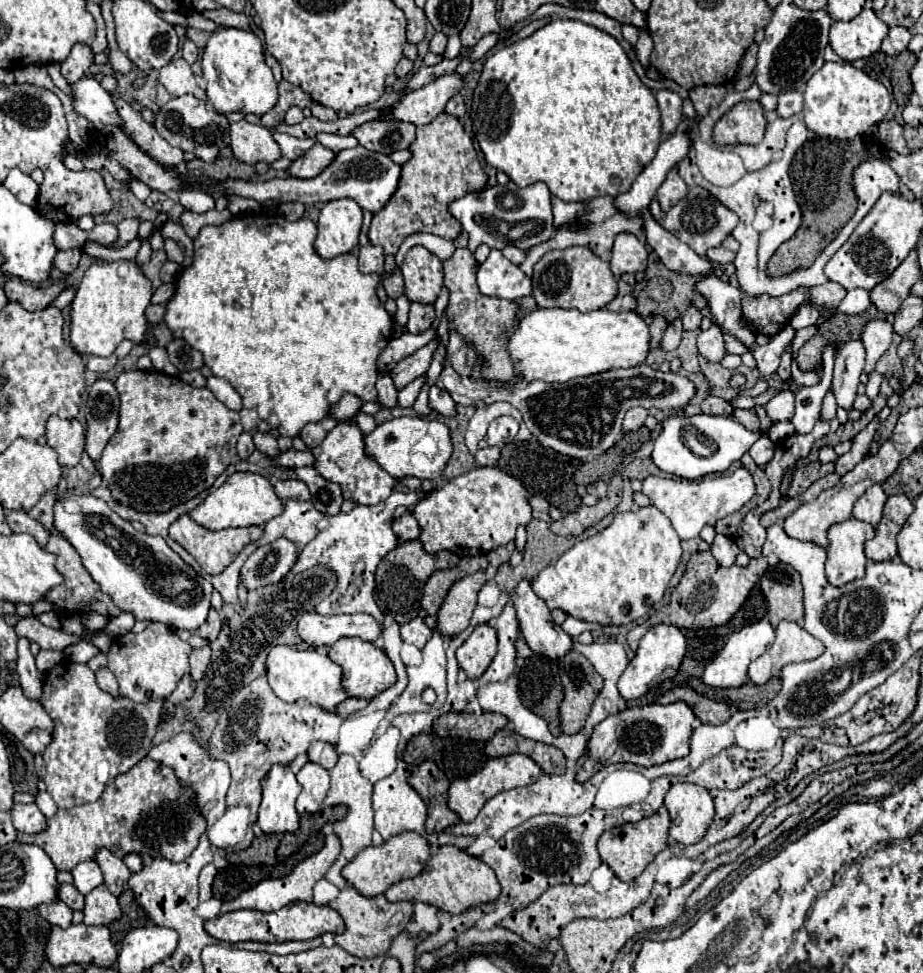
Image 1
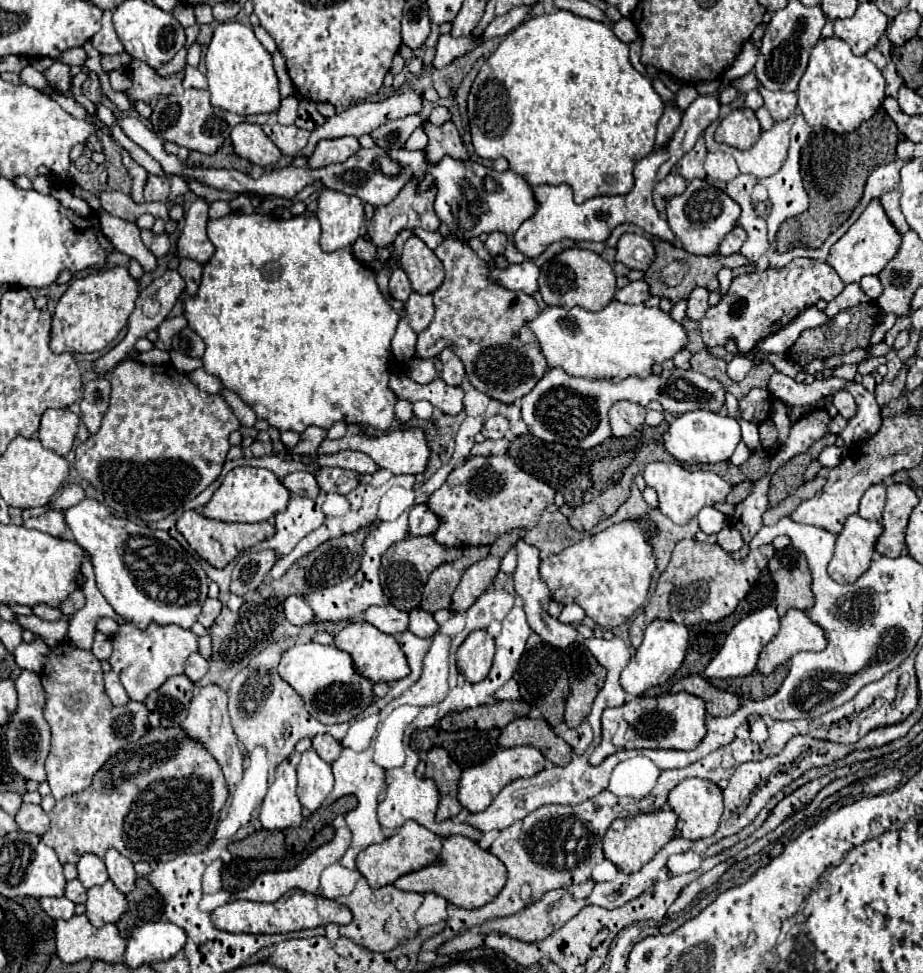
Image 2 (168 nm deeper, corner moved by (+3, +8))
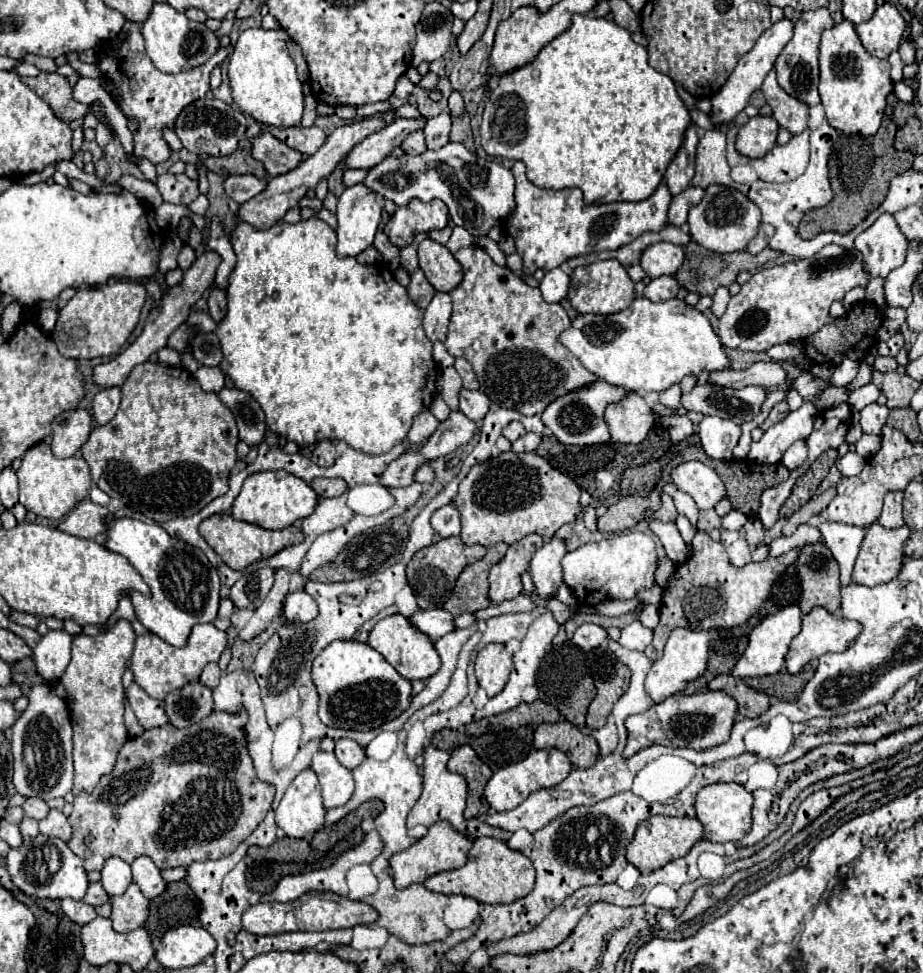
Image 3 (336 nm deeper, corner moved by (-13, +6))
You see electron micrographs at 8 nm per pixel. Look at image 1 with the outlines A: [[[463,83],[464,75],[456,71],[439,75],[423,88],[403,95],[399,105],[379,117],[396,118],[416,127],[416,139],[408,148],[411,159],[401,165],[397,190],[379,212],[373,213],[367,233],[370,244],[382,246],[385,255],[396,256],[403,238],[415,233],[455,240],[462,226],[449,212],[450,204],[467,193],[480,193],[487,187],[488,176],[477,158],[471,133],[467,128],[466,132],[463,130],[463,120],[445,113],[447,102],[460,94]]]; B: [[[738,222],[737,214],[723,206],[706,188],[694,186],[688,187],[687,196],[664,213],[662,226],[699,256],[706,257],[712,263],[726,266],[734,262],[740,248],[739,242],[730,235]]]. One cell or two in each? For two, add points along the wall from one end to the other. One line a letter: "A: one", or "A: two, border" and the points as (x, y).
A: two, border (444, 113), (439, 113), (431, 121), (416, 127)
B: two, border (730, 235), (718, 246), (712, 247), (705, 254), (706, 256)

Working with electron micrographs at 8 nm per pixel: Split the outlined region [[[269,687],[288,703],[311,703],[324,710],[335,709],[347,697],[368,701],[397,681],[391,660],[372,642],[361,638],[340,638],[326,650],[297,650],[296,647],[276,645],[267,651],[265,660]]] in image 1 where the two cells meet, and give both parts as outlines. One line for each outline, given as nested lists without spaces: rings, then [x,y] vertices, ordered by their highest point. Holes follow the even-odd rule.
[[[356,637],[340,638],[326,650],[329,658],[341,667],[342,687],[350,698],[361,698],[368,701],[397,681],[391,660],[372,642],[365,642]]]
[[[276,645],[267,651],[265,660],[266,678],[269,687],[281,700],[288,703],[311,703],[324,710],[335,709],[348,695],[342,687],[342,669],[329,658],[327,650],[297,650],[296,647]]]

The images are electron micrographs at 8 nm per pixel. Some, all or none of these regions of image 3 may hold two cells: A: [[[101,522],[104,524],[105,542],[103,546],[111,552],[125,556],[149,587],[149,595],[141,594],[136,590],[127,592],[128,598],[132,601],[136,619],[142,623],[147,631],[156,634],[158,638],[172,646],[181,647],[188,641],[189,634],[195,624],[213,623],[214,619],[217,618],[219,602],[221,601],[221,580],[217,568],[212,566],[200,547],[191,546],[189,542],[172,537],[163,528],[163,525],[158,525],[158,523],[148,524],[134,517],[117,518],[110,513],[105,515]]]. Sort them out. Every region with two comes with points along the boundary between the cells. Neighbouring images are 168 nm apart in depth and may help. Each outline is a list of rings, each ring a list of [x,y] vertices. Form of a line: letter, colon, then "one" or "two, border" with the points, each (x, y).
A: one

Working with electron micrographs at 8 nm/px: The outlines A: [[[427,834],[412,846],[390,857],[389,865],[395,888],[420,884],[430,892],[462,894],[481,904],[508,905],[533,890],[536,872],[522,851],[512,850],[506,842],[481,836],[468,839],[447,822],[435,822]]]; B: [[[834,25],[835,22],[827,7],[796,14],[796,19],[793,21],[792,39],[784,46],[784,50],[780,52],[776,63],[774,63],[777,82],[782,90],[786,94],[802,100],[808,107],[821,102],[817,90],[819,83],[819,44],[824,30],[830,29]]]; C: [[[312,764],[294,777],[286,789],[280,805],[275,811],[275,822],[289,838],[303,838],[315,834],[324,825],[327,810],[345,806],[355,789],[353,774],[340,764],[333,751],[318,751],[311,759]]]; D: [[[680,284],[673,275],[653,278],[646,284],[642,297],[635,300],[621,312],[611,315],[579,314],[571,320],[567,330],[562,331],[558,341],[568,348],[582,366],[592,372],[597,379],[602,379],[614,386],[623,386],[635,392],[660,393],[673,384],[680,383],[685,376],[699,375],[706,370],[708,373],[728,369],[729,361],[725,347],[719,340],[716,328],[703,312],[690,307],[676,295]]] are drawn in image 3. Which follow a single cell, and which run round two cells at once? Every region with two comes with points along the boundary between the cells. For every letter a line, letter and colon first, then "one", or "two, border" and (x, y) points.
A: two, border (472, 840), (467, 851), (466, 860), (462, 865), (434, 873), (421, 885)
B: one
C: two, border (309, 766), (317, 778), (322, 805), (326, 811)
D: two, border (642, 297), (654, 302), (675, 297)

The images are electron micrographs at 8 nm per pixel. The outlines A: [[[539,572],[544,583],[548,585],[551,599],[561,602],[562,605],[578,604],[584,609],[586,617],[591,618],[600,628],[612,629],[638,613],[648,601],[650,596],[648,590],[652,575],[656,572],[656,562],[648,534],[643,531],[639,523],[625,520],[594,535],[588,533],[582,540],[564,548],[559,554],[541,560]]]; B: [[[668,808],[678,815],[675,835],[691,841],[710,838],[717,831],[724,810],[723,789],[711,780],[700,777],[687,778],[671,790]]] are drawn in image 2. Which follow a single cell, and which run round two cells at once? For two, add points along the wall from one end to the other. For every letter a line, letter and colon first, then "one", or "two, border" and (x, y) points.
A: one
B: one

